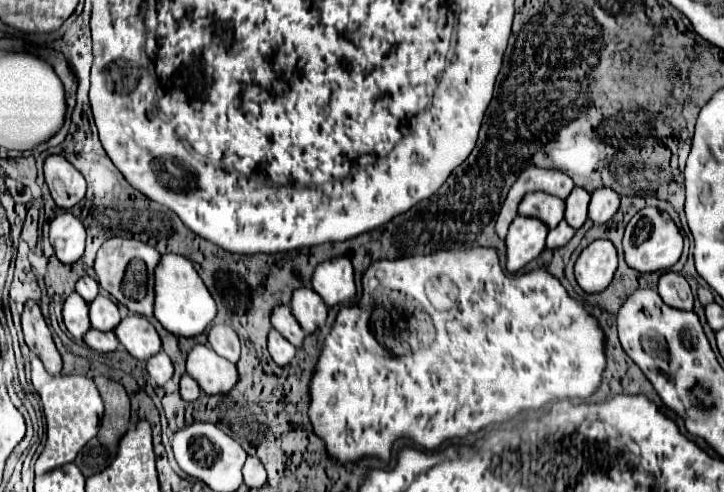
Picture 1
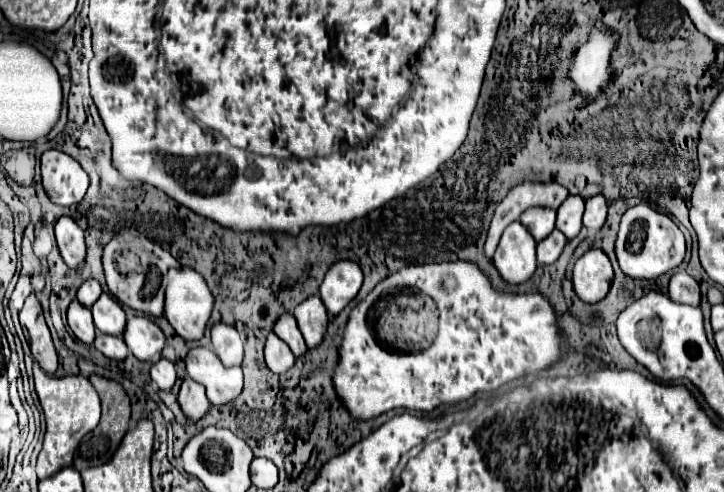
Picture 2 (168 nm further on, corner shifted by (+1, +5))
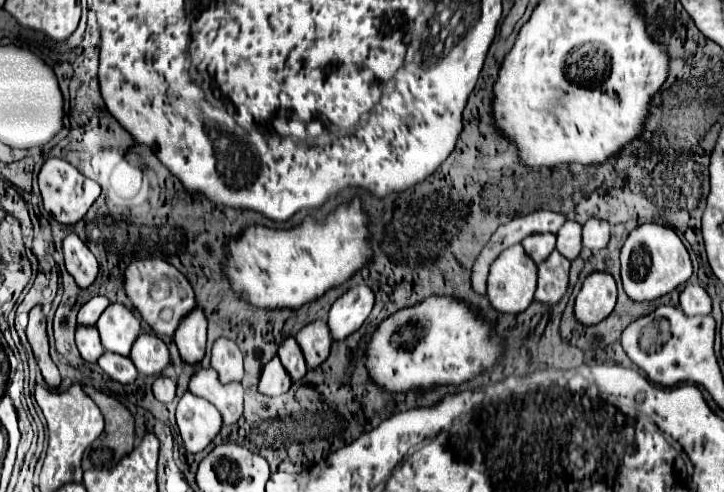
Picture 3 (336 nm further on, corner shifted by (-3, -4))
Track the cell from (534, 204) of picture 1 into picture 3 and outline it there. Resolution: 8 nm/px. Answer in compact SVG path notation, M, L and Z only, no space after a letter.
M546 232L546 234L530 234L522 240L522 246L526 250L526 254L536 262L544 262L548 258L548 254L554 250L556 244L556 236Z

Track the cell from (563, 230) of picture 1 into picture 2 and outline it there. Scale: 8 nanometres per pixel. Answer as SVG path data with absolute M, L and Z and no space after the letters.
M554 229L550 233L550 237L546 237L544 241L538 243L538 251L536 251L536 259L538 259L538 265L552 265L558 261L562 249L566 245L566 237Z

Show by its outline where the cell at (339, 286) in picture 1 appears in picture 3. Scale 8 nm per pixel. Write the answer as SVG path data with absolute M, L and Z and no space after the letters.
M352 286L346 290L330 308L328 314L328 328L336 340L346 338L352 330L358 330L362 322L368 318L374 306L374 292L364 286Z

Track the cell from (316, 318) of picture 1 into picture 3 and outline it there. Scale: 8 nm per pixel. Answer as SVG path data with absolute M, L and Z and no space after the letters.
M314 320L296 334L296 342L304 352L308 368L316 368L320 362L324 362L324 358L328 358L330 330L324 320Z

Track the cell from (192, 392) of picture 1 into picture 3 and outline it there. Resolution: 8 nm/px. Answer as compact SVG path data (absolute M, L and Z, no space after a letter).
M186 392L176 408L176 424L188 452L204 450L222 426L220 412L198 396Z

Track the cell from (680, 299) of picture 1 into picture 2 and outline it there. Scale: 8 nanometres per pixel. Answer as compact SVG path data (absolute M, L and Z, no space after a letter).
M678 271L672 275L668 295L676 303L684 303L684 305L692 305L692 307L700 305L700 285L686 271Z

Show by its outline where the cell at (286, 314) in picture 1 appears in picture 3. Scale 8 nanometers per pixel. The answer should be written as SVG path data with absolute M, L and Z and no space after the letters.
M290 336L286 338L278 348L278 358L282 360L282 366L286 366L292 380L300 380L306 374L306 360L298 346L298 342Z

